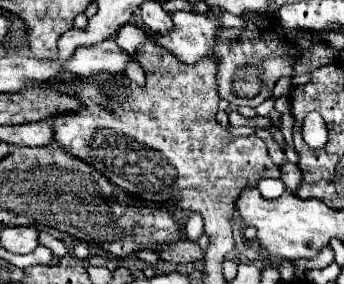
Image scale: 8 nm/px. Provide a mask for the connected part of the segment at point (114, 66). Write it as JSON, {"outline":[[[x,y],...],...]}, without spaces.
{"outline":[[[106,40],[98,42],[98,46],[80,46],[74,58],[70,58],[66,66],[62,66],[62,70],[78,76],[90,76],[102,70],[120,74],[124,72],[128,60],[136,60],[136,56],[126,54],[114,40]]]}

